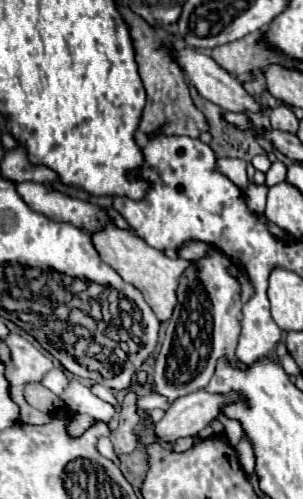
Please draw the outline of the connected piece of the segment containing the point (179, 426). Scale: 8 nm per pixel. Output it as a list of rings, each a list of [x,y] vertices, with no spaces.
[[[205,391],[189,393],[175,399],[165,411],[165,417],[155,425],[157,441],[173,443],[181,437],[197,437],[197,433],[221,413],[221,407],[235,399],[235,393],[211,395]]]

